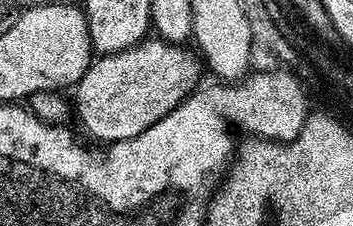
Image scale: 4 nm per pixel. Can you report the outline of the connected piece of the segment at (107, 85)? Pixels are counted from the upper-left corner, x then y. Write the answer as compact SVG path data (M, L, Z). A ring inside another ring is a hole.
M146 37L134 47L94 58L75 85L73 99L71 95L72 110L75 115L77 111L86 133L93 139L102 139L105 145L112 145L139 137L143 129L151 129L155 121L167 117L202 82L202 60L187 48L160 37Z

